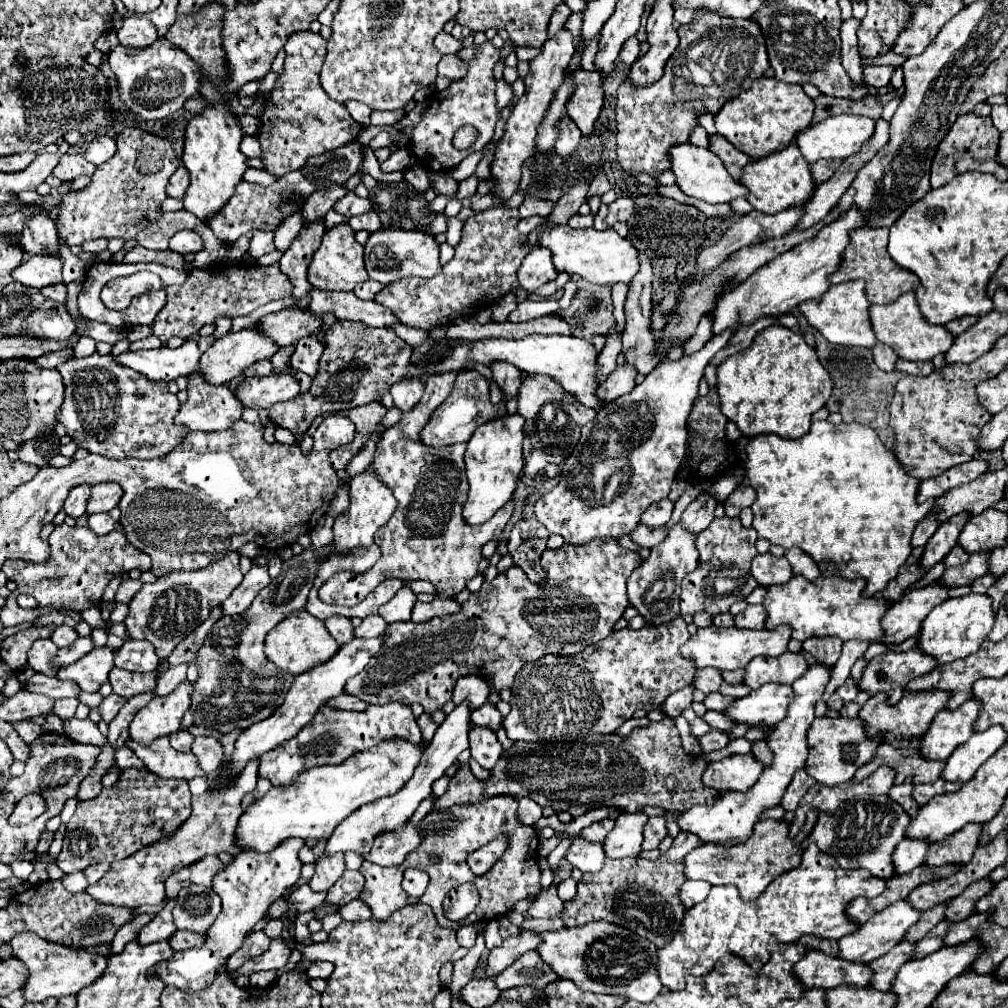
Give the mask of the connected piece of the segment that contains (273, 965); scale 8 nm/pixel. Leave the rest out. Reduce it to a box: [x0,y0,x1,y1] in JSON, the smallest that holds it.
[231,941,291,979]

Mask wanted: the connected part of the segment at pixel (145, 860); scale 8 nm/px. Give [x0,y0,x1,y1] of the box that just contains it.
[87,761,259,907]

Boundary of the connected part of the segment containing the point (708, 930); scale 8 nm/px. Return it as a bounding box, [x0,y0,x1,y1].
[659,845,883,991]

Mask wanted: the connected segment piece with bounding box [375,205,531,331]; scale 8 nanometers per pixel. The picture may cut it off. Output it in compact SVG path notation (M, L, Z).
M503 205L471 215L463 225L461 241L455 247L455 257L441 269L449 271L449 277L445 273L439 273L431 279L403 277L385 285L375 295L375 301L391 309L403 325L423 331L439 327L447 323L447 319L453 323L461 317L479 313L483 307L493 305L501 295L519 287L517 269L531 251L527 237L517 231L519 219L519 209L509 209Z

